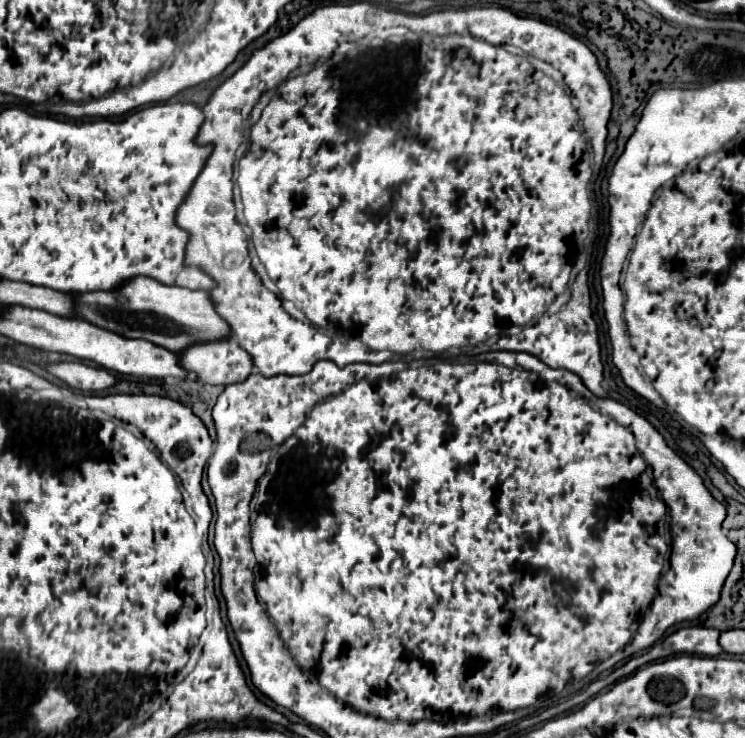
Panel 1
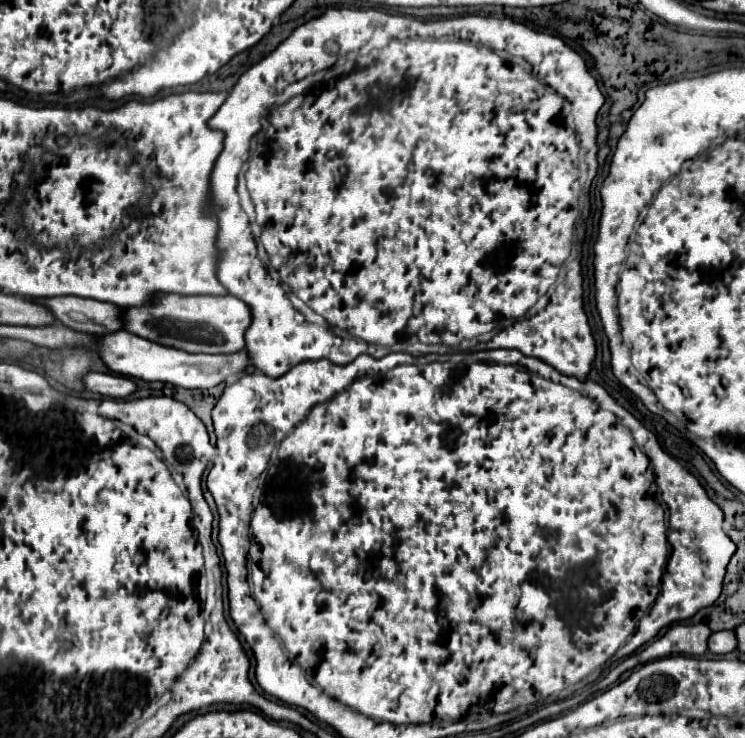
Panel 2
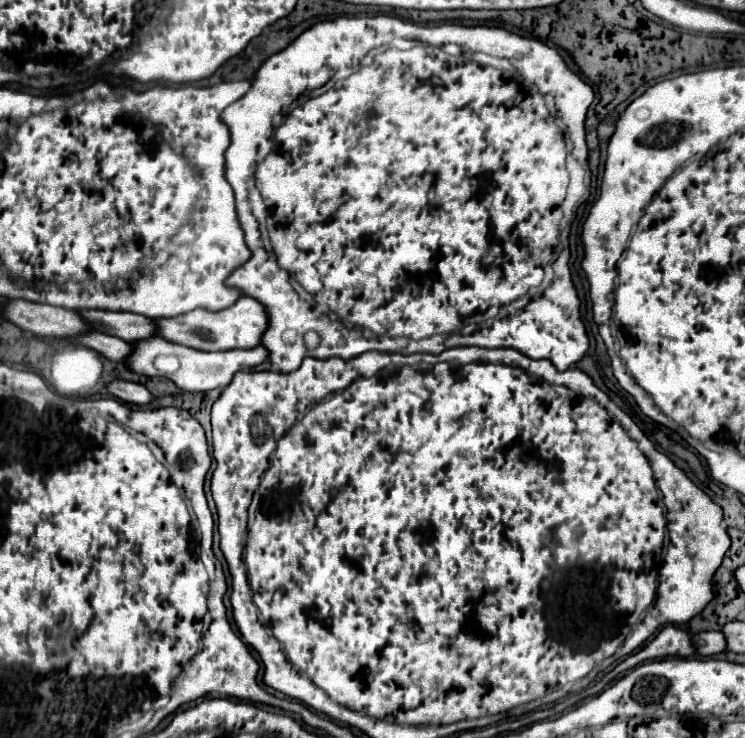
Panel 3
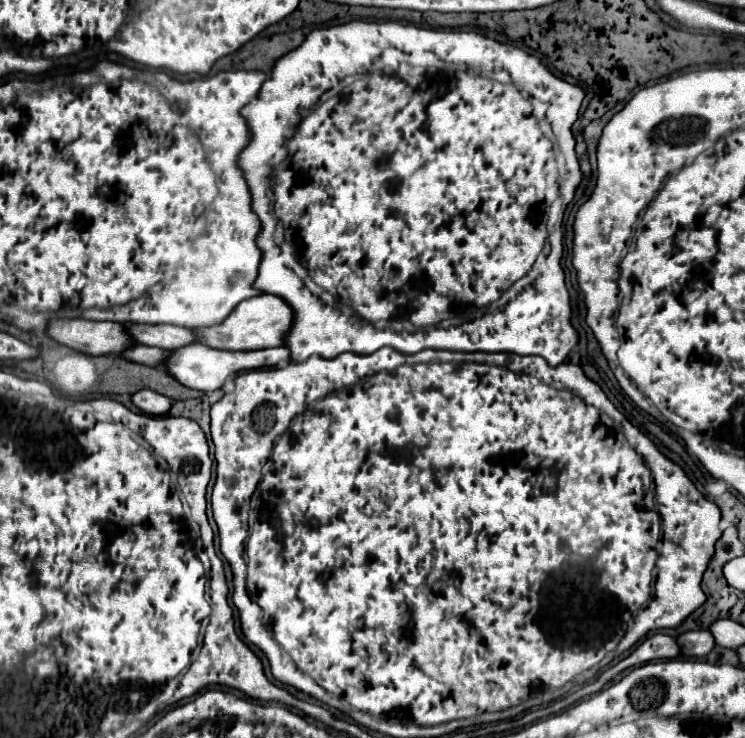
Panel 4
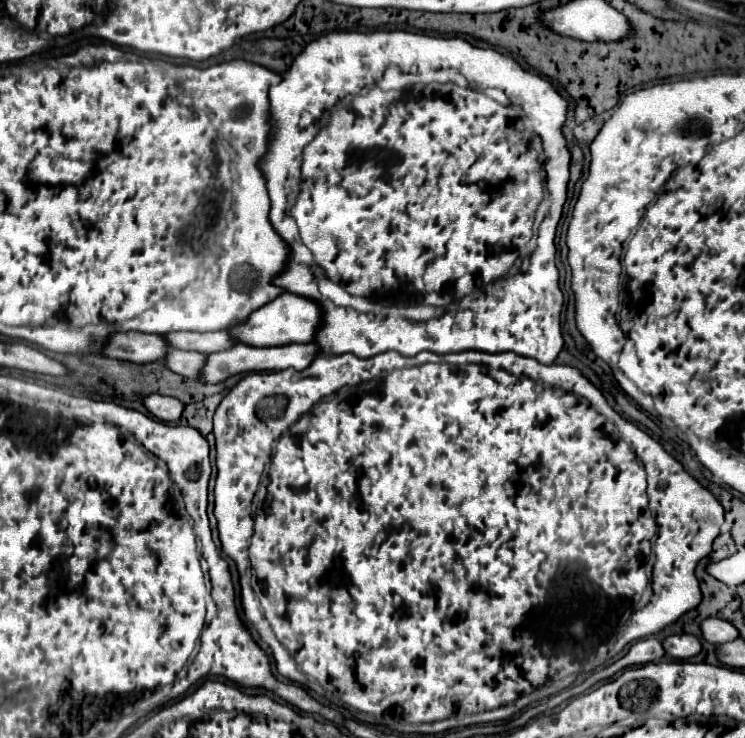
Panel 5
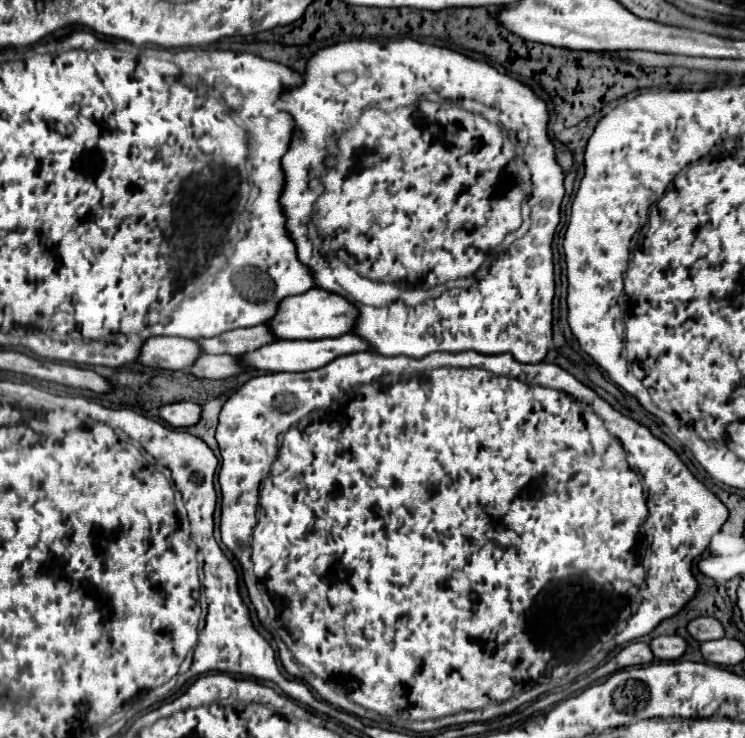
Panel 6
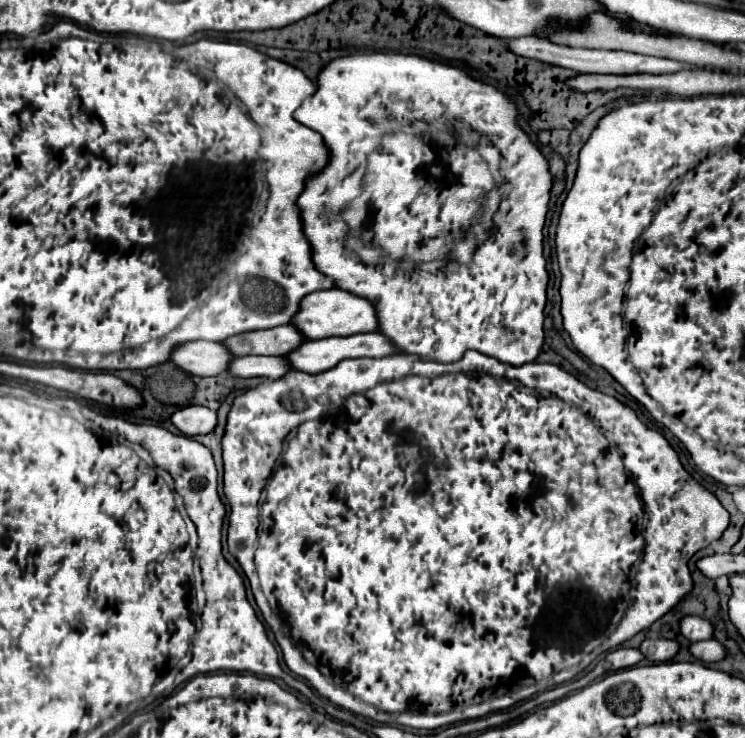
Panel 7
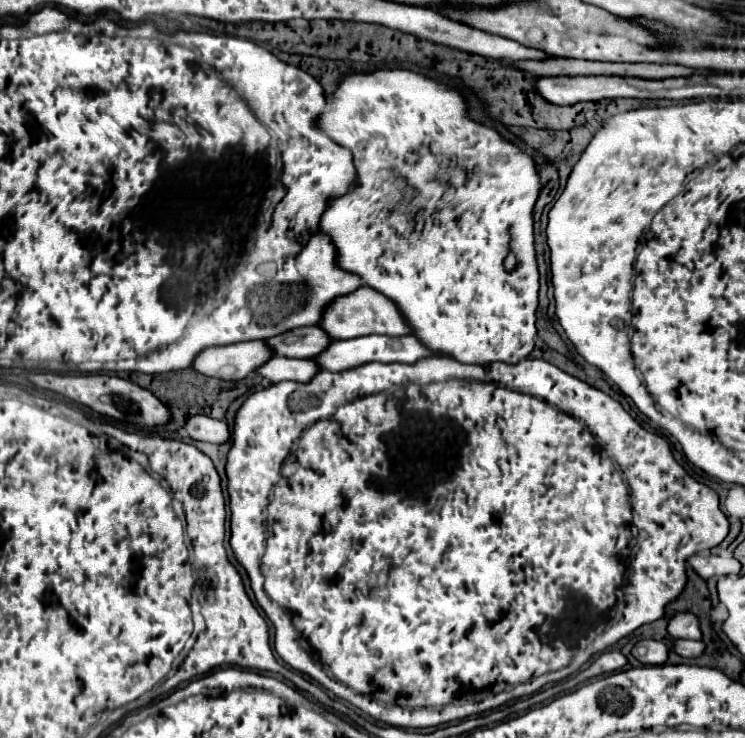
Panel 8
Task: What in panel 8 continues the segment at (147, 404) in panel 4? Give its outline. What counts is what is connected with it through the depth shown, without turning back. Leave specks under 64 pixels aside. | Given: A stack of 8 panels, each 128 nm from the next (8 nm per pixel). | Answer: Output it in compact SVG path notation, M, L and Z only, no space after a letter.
M196 414L188 418L184 424L184 430L192 440L202 440L212 444L224 444L230 438L230 432L224 420L216 420L204 414Z

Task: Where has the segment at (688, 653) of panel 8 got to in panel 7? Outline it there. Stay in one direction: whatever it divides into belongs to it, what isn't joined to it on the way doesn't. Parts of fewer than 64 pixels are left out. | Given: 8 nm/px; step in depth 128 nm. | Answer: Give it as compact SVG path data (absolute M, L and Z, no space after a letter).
M704 640L704 642L694 642L692 646L690 646L690 652L698 658L698 660L702 660L702 662L718 662L718 660L722 660L722 658L726 658L726 648L724 648L724 644L722 642L718 642L718 640Z

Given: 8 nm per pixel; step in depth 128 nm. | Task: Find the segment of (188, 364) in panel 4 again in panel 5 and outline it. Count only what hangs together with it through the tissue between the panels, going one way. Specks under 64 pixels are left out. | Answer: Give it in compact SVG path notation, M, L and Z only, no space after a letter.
M236 344L236 348L228 348L228 352L214 352L208 354L208 364L204 364L204 376L200 376L202 382L206 384L220 384L230 376L236 374L244 374L244 372L264 372L264 370L286 370L286 368L294 368L294 370L302 370L306 366L310 366L310 362L316 358L318 348L316 344L288 344L288 346L274 346L274 348L254 348L254 346L246 346L246 344Z

